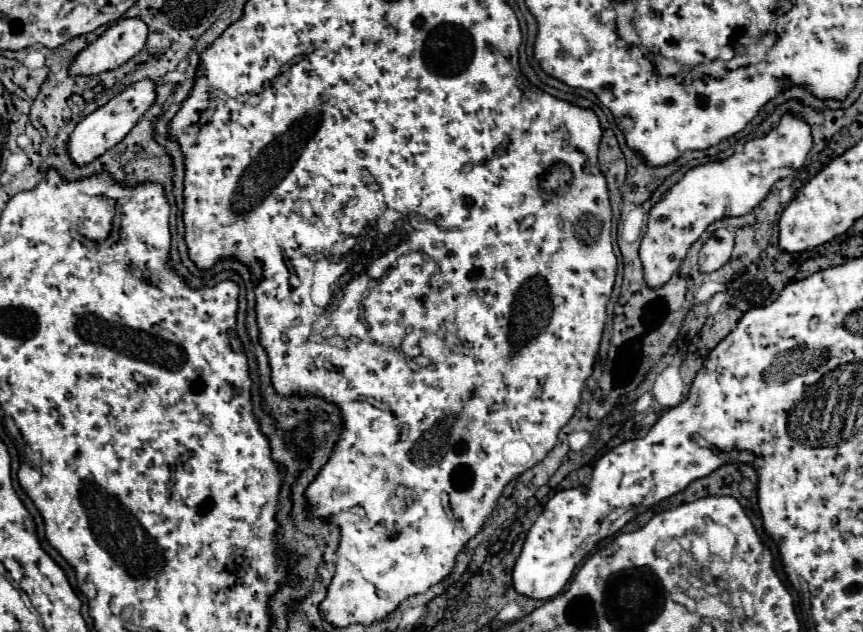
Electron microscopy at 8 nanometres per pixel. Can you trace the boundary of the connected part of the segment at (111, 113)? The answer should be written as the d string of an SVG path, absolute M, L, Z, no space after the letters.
M141 79L139 83L129 85L125 91L121 91L117 97L113 97L109 103L105 103L103 107L99 107L95 113L87 115L71 133L69 137L69 155L77 165L85 165L91 163L93 159L97 159L99 155L103 155L107 149L115 147L133 127L135 123L145 115L145 111L155 103L155 87L157 81L151 79Z

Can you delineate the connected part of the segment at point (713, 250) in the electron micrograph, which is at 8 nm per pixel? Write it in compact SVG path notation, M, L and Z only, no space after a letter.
M717 229L699 253L701 273L721 269L731 259L731 251L733 251L733 235L727 229Z

